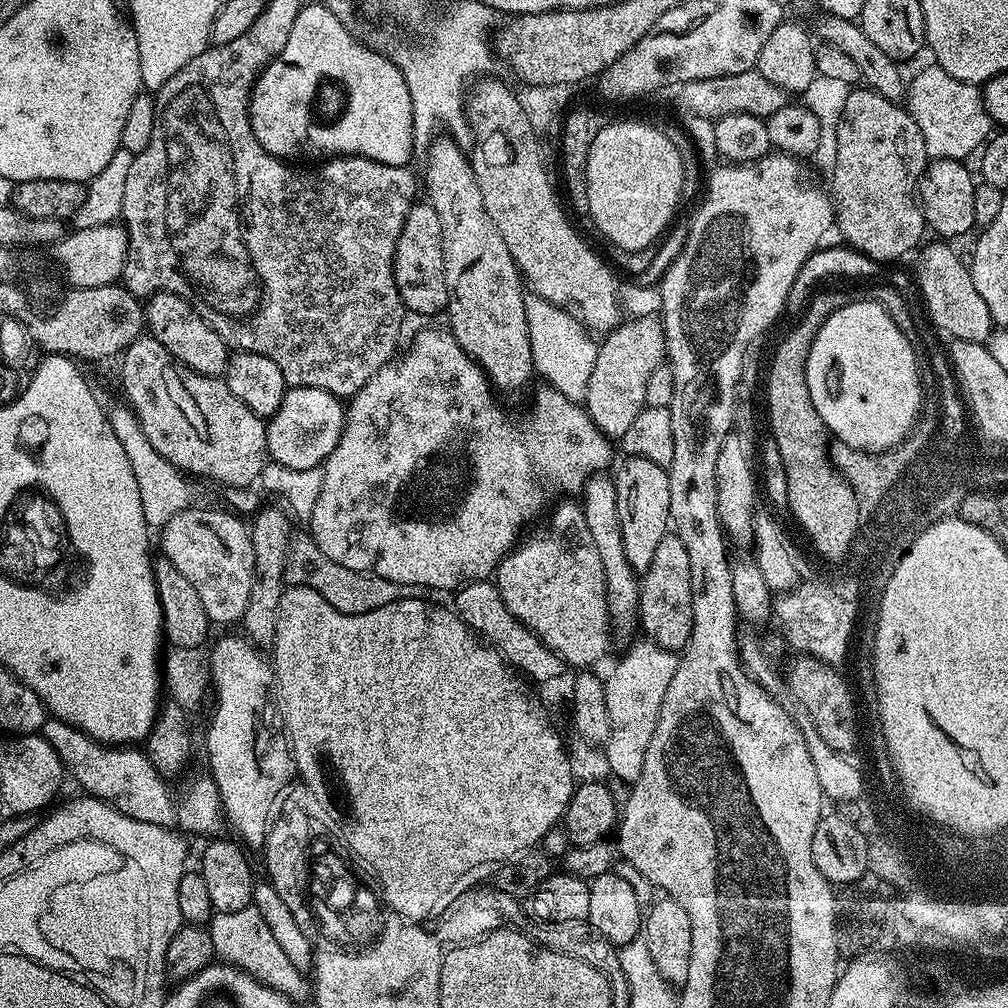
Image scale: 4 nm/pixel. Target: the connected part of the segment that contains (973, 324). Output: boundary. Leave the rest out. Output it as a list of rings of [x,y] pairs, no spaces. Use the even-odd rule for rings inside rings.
[[[936,242],[940,244],[928,244],[924,249],[919,249],[920,257],[916,260],[916,284],[920,287],[920,296],[924,299],[924,304],[928,307],[927,319],[941,333],[944,332],[948,338],[958,340],[969,340],[970,342],[985,343],[994,330],[990,310],[986,310],[986,302],[982,302],[982,294],[978,294],[974,287],[974,278],[972,277],[971,267],[967,263],[960,261],[960,256],[951,248],[951,243]]]

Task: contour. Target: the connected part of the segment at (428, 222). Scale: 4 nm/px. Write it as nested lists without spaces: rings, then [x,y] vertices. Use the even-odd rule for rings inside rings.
[[[416,202],[409,207],[392,255],[392,273],[394,282],[398,286],[400,300],[409,313],[443,313],[447,309],[448,291],[444,285],[444,271],[442,270],[442,238],[438,216],[434,214],[431,204]]]

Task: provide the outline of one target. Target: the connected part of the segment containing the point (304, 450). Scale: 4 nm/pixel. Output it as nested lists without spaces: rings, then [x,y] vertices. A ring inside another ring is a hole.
[[[310,386],[289,387],[285,391],[282,402],[276,405],[276,412],[266,424],[264,437],[268,443],[267,455],[277,464],[290,466],[290,470],[310,470],[321,467],[325,453],[334,450],[342,434],[345,411],[345,405],[326,390],[318,390]],[[323,436],[325,453],[312,452]]]

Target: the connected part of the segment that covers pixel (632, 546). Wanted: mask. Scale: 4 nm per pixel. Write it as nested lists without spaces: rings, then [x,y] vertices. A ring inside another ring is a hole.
[[[621,455],[621,460],[615,461],[616,493],[618,494],[618,526],[622,530],[622,550],[626,550],[626,562],[638,574],[643,574],[650,566],[654,550],[663,536],[670,532],[668,511],[670,510],[670,482],[668,481],[667,467],[658,462],[650,462],[650,458],[641,456]]]

